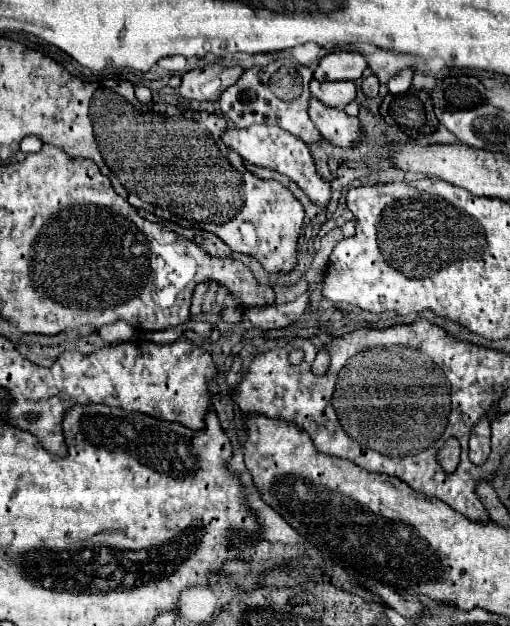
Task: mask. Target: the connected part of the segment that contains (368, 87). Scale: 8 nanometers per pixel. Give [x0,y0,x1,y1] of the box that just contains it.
[362,74,378,98]

